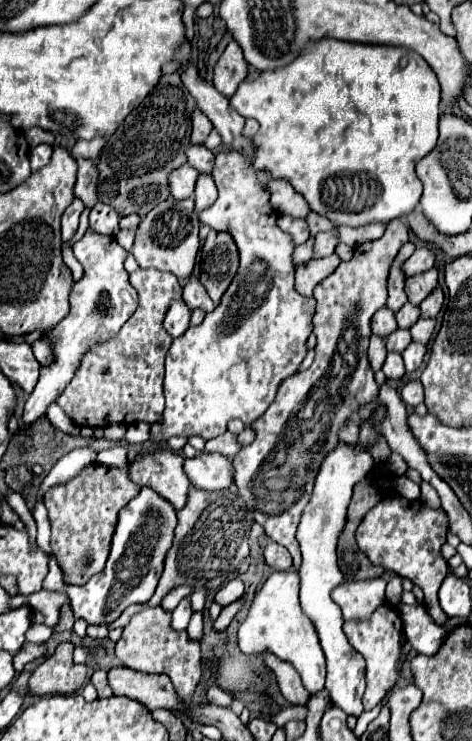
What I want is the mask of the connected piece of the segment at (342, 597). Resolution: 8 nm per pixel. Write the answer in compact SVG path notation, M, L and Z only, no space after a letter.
M377 577L369 581L343 581L333 589L333 601L341 607L343 619L365 619L385 603L387 581Z

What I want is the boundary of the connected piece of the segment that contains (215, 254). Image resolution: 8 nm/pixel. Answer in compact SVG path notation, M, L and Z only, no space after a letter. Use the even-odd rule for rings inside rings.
M209 231L201 249L201 275L199 281L205 285L209 297L217 305L227 291L239 267L239 253L235 241L227 233Z

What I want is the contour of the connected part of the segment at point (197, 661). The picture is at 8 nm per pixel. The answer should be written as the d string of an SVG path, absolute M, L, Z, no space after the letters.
M145 607L143 611L135 613L131 621L125 625L121 639L115 647L117 657L123 661L125 667L143 671L143 673L165 673L181 701L187 701L199 679L201 679L201 649L197 641L189 641L185 631L171 629L171 613L163 611L161 607Z

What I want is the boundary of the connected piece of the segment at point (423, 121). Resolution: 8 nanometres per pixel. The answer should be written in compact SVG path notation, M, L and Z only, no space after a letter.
M319 39L311 41L301 49L301 55L277 69L259 71L259 77L249 77L239 85L235 91L231 103L243 117L253 117L259 123L259 131L253 137L253 169L267 171L273 179L285 179L293 185L297 193L303 195L311 211L327 217L333 225L349 225L349 227L361 227L365 223L389 223L395 217L407 215L415 209L415 205L421 199L423 185L415 177L415 163L433 151L437 141L437 123L439 123L439 101L441 101L441 87L437 81L437 75L427 69L427 63L407 47L393 47L393 45L365 45L365 43L349 43L349 41L337 41L337 39Z

